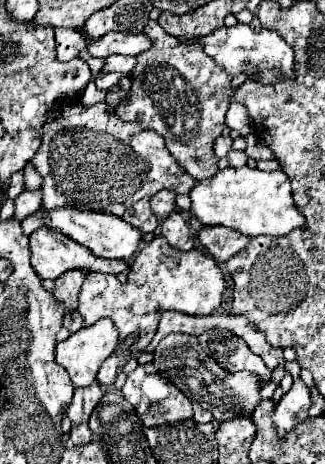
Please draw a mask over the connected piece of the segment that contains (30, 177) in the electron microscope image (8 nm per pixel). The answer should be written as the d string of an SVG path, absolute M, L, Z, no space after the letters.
M29 165L23 169L23 173L25 173L25 185L27 185L27 189L39 189L41 187L41 183L43 183L43 179L39 177L39 173L35 171L35 169L31 169Z

